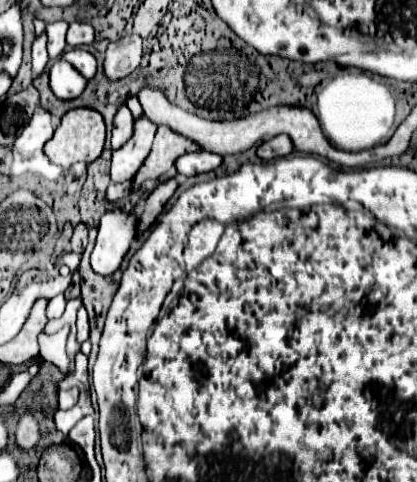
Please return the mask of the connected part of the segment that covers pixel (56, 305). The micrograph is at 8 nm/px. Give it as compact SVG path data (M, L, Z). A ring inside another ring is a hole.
M57 295L57 297L53 297L51 301L49 301L49 305L47 305L47 317L49 319L55 319L55 317L61 317L63 315L63 311L65 311L65 295Z

